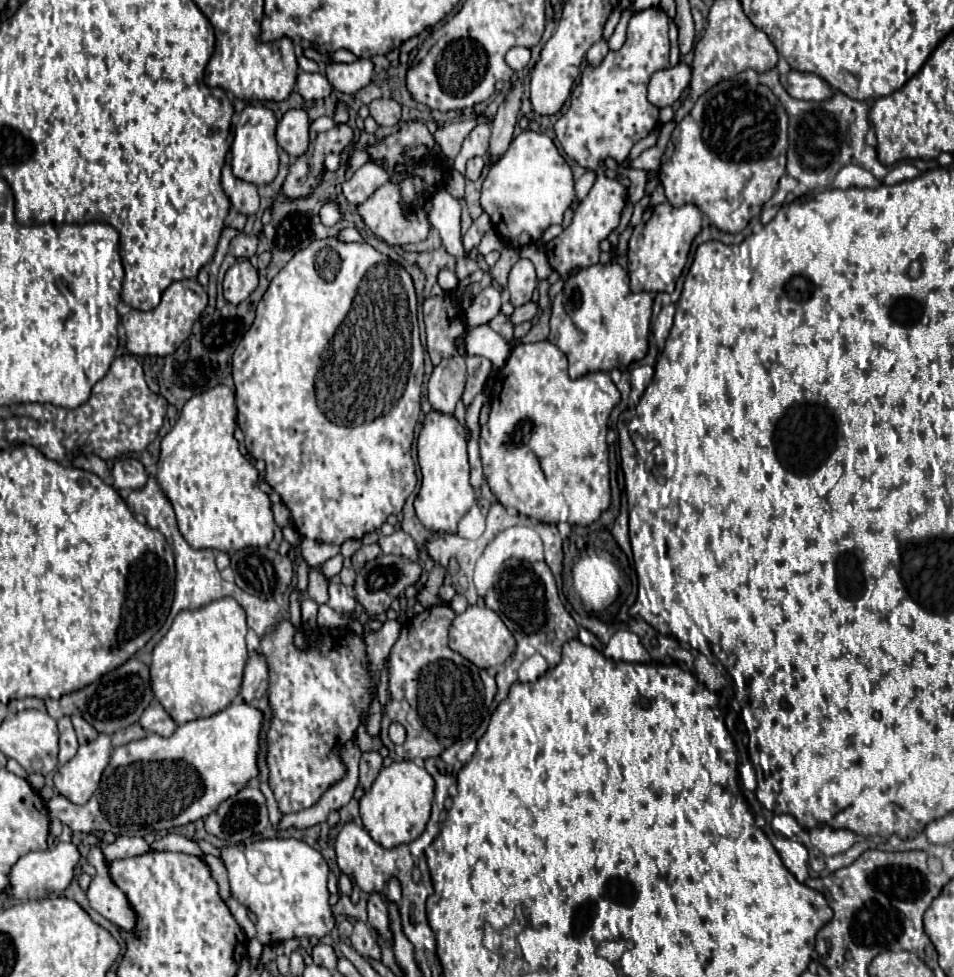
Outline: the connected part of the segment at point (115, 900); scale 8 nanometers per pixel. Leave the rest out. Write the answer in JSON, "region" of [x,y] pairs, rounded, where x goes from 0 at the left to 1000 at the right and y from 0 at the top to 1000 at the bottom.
{"region":[[[99,866],[90,876],[90,880],[101,888],[101,897],[92,909],[94,929],[99,929],[101,933],[105,933],[109,940],[124,946],[126,950],[138,952],[143,946],[140,933],[136,931],[130,913],[122,909],[119,903],[113,899],[113,882],[109,878],[109,868]]]}

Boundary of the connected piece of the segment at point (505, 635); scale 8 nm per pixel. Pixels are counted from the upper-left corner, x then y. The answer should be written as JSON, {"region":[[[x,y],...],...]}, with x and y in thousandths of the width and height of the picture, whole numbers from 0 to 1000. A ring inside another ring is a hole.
{"region":[[[499,618],[499,620],[491,620],[488,626],[480,628],[474,635],[472,663],[476,667],[480,667],[482,671],[486,671],[488,676],[493,676],[495,680],[499,680],[501,684],[514,684],[514,682],[528,680],[537,671],[537,667],[541,663],[541,655],[518,624]]]}

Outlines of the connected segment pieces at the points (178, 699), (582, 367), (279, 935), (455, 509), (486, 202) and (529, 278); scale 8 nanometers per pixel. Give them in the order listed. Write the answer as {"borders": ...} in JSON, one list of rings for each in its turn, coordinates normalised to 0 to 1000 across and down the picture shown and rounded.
{"borders":[[[[231,612],[205,624],[191,624],[174,651],[161,661],[157,678],[157,698],[161,714],[172,723],[184,741],[222,733],[245,719],[252,708],[254,686],[260,673],[258,667],[258,628],[245,612]]],[[[646,268],[623,270],[618,274],[608,276],[604,282],[597,282],[589,299],[583,301],[577,321],[577,340],[583,340],[579,350],[593,362],[597,371],[597,387],[608,387],[614,381],[627,379],[637,381],[642,377],[660,375],[662,371],[673,368],[679,360],[684,306],[683,300],[662,299],[658,278]]],[[[279,858],[262,866],[239,866],[233,868],[233,882],[239,890],[243,917],[268,936],[268,962],[277,968],[287,968],[302,960],[340,960],[352,948],[344,923],[344,884],[321,862]]],[[[455,420],[447,426],[438,446],[438,475],[442,483],[442,497],[434,512],[434,520],[440,536],[455,545],[478,545],[482,530],[499,514],[499,504],[491,493],[493,477],[488,465],[488,446],[478,428]]],[[[549,133],[516,168],[505,188],[503,207],[532,252],[560,250],[574,231],[589,229],[593,213],[602,207],[600,174],[574,139]]],[[[543,266],[535,278],[535,285],[532,285],[535,309],[539,313],[547,313],[547,311],[556,309],[560,295],[562,295],[560,270],[556,266]]]]}

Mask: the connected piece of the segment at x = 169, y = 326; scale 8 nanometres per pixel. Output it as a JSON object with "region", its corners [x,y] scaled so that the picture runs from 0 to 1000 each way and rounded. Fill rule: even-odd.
{"region":[[[187,287],[180,289],[172,301],[170,309],[157,317],[157,319],[143,319],[136,317],[132,323],[128,323],[128,334],[132,338],[132,356],[140,364],[176,364],[182,362],[184,356],[201,342],[203,328],[214,319],[218,311],[216,297],[210,295],[210,291],[203,287]]]}

